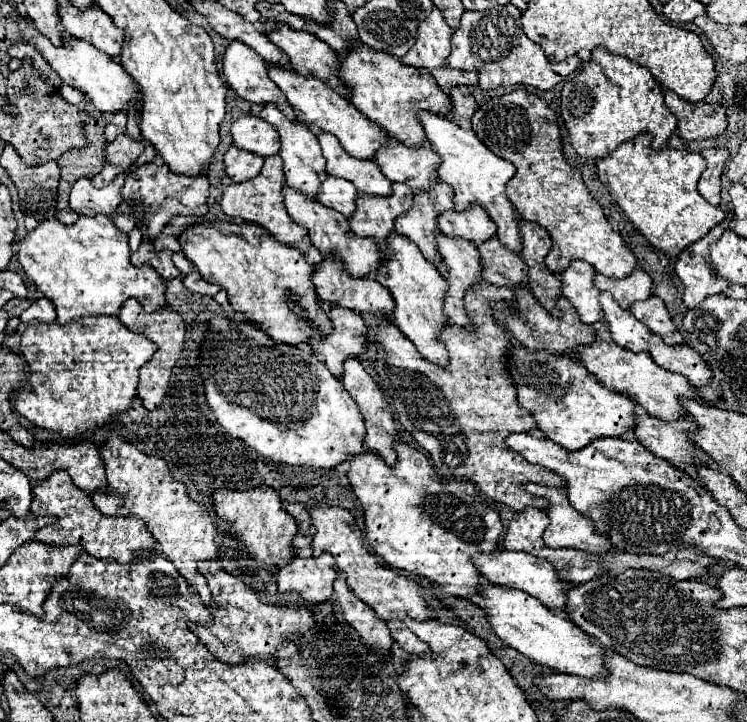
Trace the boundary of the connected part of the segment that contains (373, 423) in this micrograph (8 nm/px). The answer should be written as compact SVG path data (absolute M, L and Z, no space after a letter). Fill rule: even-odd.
M349 358L345 362L345 372L343 372L343 386L345 390L351 394L351 398L355 400L355 404L361 408L361 414L365 418L365 428L367 428L367 436L365 436L365 446L373 452L379 454L389 466L395 464L397 454L395 454L395 442L399 438L399 430L393 418L393 406L385 400L379 384L367 374L367 370L363 368L363 364L359 360Z

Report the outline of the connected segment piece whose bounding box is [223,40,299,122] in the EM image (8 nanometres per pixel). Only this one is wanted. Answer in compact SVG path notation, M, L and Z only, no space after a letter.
M231 42L227 52L225 52L225 58L223 58L223 74L225 74L225 80L229 82L229 86L247 102L253 102L253 104L259 104L259 106L265 106L265 104L275 104L277 108L281 108L281 112L291 120L291 122L299 122L299 114L293 110L293 106L287 102L287 98L283 96L283 92L277 88L277 84L269 78L267 74L267 64L263 58L259 58L249 46L245 46L243 42Z

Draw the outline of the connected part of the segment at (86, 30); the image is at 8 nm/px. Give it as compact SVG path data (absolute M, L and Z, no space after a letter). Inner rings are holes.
M61 4L61 26L67 36L91 42L97 50L119 62L123 32L115 28L111 18L97 6L87 8L85 12L77 10L71 4Z

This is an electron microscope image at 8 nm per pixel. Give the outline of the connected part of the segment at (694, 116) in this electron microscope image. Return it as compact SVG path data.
M665 92L665 104L677 116L679 126L677 132L685 140L699 140L699 138L713 138L725 132L727 116L723 106L719 104L691 104L679 98L675 92Z

